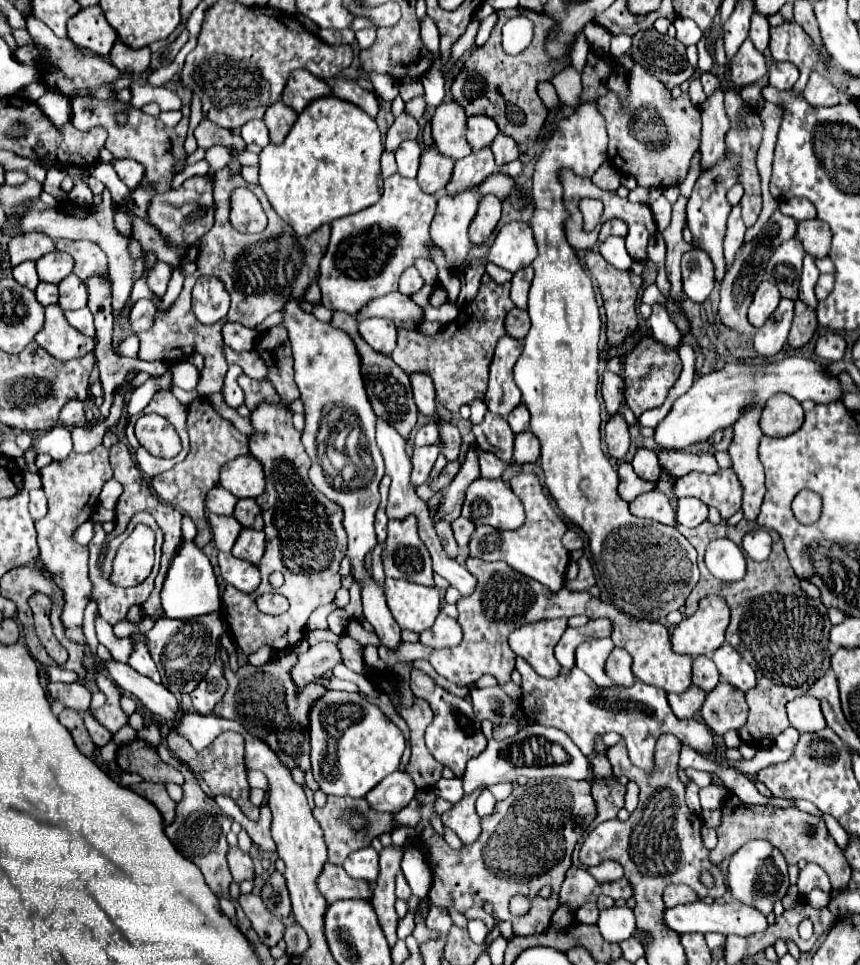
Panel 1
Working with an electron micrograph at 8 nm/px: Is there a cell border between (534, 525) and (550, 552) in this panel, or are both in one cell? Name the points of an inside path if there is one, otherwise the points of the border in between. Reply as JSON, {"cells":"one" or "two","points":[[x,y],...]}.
{"cells":"one","points":[[541,539]]}

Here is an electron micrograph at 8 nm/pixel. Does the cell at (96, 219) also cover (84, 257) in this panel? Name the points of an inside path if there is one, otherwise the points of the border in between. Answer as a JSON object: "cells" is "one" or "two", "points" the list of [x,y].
{"cells":"two","points":[[56,241],[65,239],[89,241],[97,244],[107,255],[107,276]]}

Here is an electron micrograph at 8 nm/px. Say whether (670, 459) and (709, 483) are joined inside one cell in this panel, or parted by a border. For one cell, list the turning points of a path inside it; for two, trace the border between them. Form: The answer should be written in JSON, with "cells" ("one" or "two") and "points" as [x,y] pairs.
{"cells":"two","points":[[676,479],[678,477],[686,476],[687,474],[689,474],[689,472],[694,471],[702,472],[705,474],[716,474],[720,469]]}

